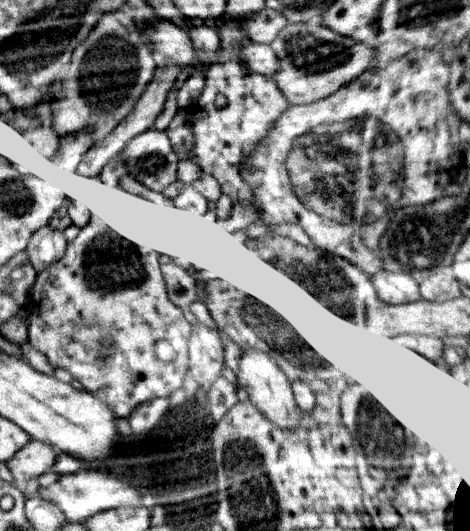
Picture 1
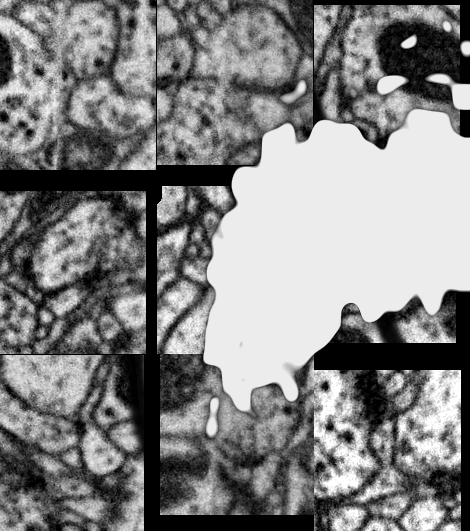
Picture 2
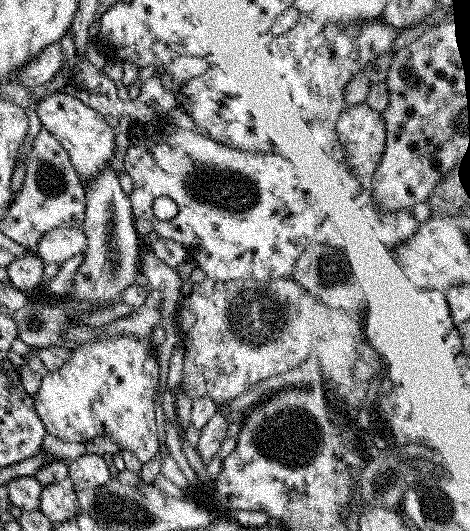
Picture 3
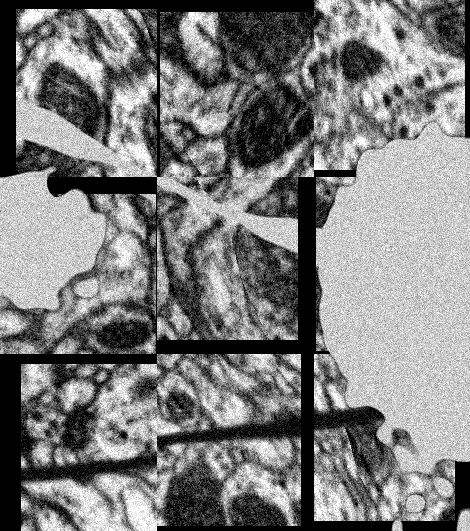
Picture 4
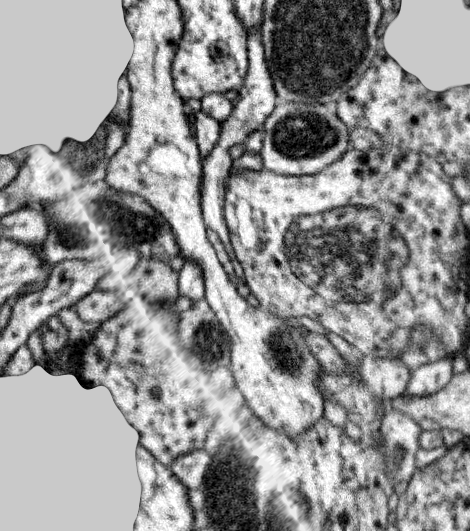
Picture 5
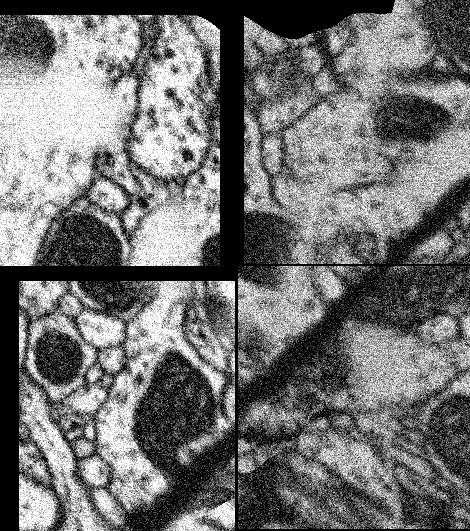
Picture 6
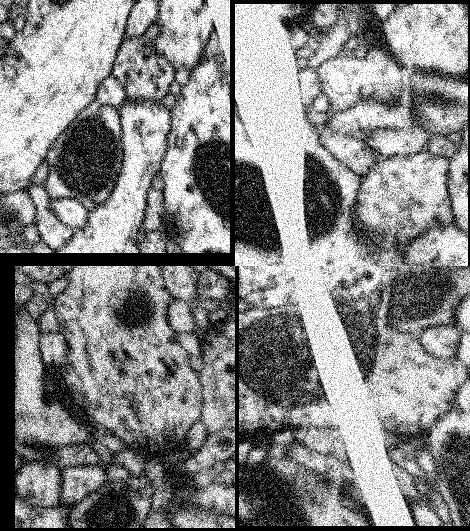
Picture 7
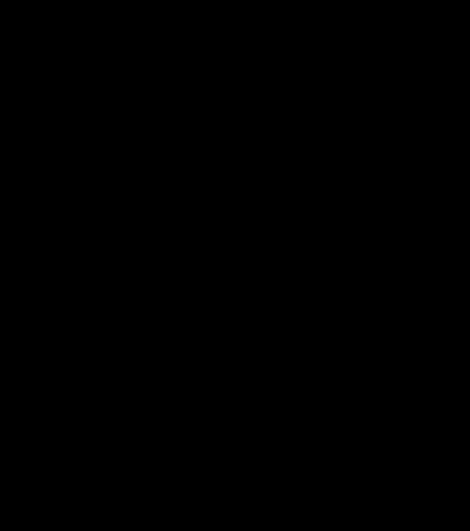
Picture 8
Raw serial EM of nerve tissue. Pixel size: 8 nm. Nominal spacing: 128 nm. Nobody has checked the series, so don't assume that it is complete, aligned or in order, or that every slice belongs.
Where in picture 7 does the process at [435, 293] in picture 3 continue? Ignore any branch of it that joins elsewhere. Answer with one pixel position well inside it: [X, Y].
[442, 342]

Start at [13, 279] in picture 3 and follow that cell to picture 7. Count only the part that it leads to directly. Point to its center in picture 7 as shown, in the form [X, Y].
[53, 233]

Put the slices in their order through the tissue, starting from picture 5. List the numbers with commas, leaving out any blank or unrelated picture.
5, 4, 1, 6, 7, 2, 3

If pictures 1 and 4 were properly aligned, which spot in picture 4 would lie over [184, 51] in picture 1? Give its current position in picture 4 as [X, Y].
[149, 211]

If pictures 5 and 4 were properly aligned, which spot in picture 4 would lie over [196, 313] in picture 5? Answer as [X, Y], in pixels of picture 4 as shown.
[157, 378]

